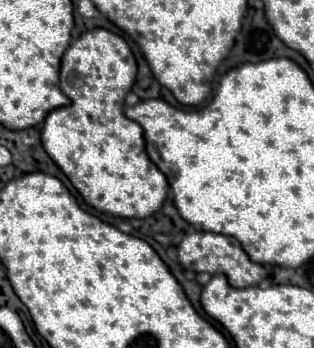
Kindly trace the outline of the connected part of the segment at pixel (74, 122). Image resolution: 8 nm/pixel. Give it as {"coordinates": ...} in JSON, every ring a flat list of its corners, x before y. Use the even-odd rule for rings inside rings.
{"coordinates":[[93,28,79,36,63,54,61,90,73,96,71,106,53,110,41,130,41,142,53,162,67,174,83,200,121,218,147,218,167,198,167,176,145,152,143,128,125,116,125,96,137,76,137,62,129,44,115,32]]}

